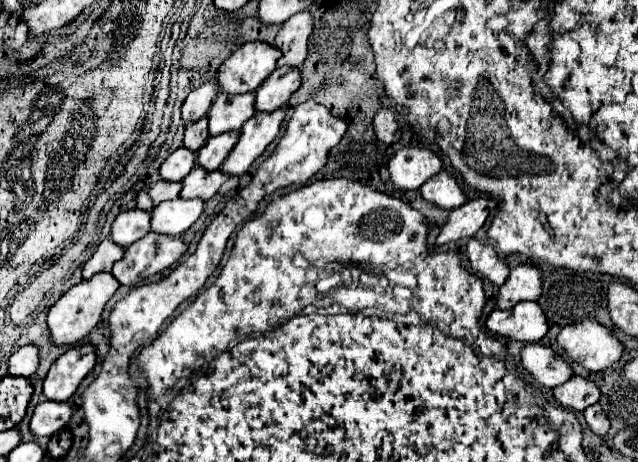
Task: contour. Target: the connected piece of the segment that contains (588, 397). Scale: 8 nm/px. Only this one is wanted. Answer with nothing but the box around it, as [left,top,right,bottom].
[553,376,601,410]

